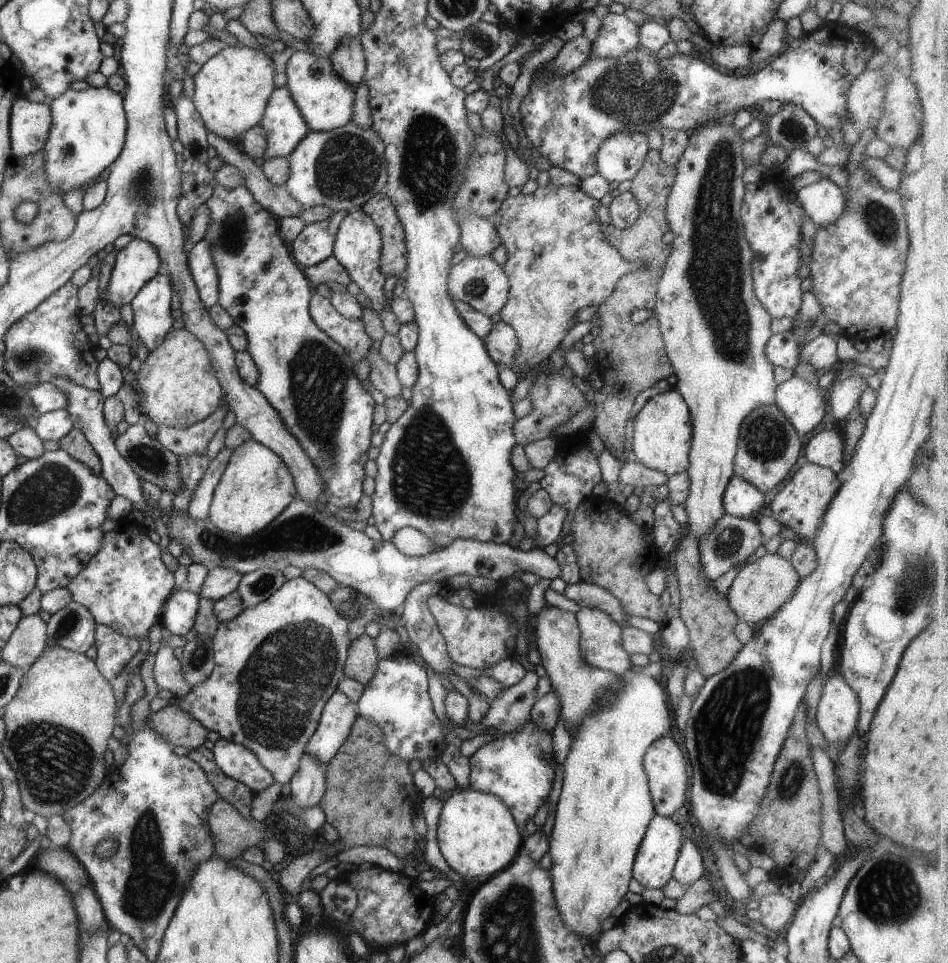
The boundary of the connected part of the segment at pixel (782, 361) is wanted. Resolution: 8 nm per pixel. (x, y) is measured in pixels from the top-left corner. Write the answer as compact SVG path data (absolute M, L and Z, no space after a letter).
M792 331L772 334L764 350L768 362L775 368L796 369L799 360L799 346Z

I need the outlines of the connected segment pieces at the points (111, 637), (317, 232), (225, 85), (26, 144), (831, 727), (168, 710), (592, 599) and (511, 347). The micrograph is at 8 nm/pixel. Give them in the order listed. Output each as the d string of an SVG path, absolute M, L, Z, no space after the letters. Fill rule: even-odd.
M97 624L94 636L94 645L96 646L96 668L100 674L108 681L112 681L125 668L128 662L140 649L138 638L129 638L128 636L119 634L116 630L112 630L110 626Z
M341 210L326 220L309 223L290 246L295 262L306 268L315 266L334 255L334 242L340 222L350 210Z
M230 46L202 65L200 72L193 77L192 100L207 131L231 141L258 125L260 118L264 116L268 100L276 89L276 66L272 55L273 53L264 54L248 47Z
M26 96L12 106L11 136L12 158L24 158L36 153L46 144L52 126L49 102L30 102Z
M841 674L828 678L821 690L816 723L826 740L842 750L856 731L860 715L858 696Z
M170 703L151 713L148 722L173 748L181 746L192 751L203 746L208 739L209 731L178 704Z
M582 581L577 584L568 584L562 595L573 600L581 608L602 610L602 612L608 614L621 628L629 626L626 623L627 615L622 610L620 600L614 598L600 584L596 586L594 584L586 584L586 582Z
M503 321L496 322L490 330L490 336L486 336L483 342L494 363L512 369L518 350L518 338L512 326Z

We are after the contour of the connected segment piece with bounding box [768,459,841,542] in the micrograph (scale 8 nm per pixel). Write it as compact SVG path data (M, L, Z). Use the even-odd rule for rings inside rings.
M801 460L795 468L795 473L790 482L776 494L776 498L770 503L768 508L772 509L773 517L783 525L790 528L800 540L811 542L816 536L816 530L822 522L822 516L840 488L841 482L828 467L819 466L814 462Z

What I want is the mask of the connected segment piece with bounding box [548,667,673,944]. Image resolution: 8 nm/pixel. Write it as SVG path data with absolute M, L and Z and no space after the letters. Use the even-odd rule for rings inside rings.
M631 667L622 674L622 678L624 684L618 698L596 714L582 718L582 724L572 734L568 756L562 763L562 794L556 810L554 832L549 838L548 852L554 864L550 874L560 916L570 932L591 944L601 935L600 923L623 902L623 897L629 891L638 846L644 839L650 820L655 816L643 766L644 756L652 742L670 732L673 720L671 701L659 679L640 672L638 667Z

